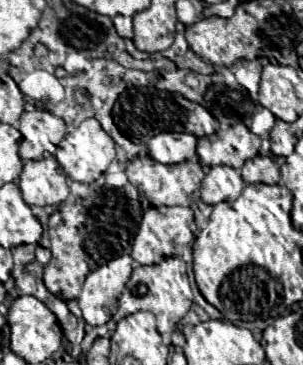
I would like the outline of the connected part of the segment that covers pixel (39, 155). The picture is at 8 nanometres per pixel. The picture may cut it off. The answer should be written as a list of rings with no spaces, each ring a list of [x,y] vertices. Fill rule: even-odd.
[[[23,139],[21,141],[21,145],[19,145],[19,157],[23,159],[23,161],[27,161],[27,159],[43,159],[47,153],[45,153],[45,149],[41,147],[41,145],[33,145],[33,143],[29,143],[27,139]]]

